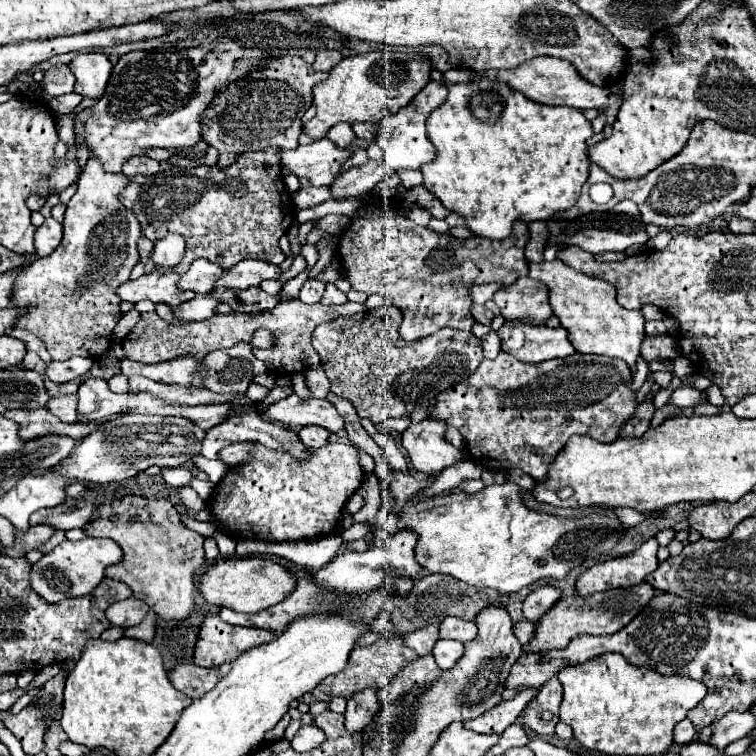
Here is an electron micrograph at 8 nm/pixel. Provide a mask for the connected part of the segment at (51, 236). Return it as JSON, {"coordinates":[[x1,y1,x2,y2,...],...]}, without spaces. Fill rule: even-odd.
{"coordinates":[[53,217,45,219,45,223,35,233,37,255,39,257,51,255,57,249,57,245,61,243,61,239,63,239,63,225,59,221,55,221]]}

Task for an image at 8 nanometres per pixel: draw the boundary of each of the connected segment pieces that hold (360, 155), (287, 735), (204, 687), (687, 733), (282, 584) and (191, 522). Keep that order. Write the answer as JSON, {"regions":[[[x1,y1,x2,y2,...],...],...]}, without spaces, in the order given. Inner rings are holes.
{"regions":[[[353,149,351,151,351,157,343,163,343,171,347,171,347,169,351,169,351,167,357,167,357,165,363,165,363,163,367,163,367,151,365,149]],[[290,708,288,713,291,716,291,722,284,733,284,739,287,741,292,740,295,733,301,727,301,713,299,710,297,708]],[[179,665,169,673,173,687,191,699,197,699,211,691,219,681,217,667,199,667,199,665]],[[683,719,675,725,675,743,677,745,687,745,697,737,697,731,689,719]],[[249,557,249,559,223,559,211,565,211,569,201,577,201,593,203,597,219,607,229,607,239,613,255,613,263,611,265,607,277,605,283,601,289,593,295,591,297,577,285,569,283,565,261,559,261,557]],[[181,515,181,523,183,523,185,527,189,527,191,530,202,534,205,538,212,536,215,530,217,530,217,526,215,526,213,522,198,522,192,518,187,517,187,515]]]}

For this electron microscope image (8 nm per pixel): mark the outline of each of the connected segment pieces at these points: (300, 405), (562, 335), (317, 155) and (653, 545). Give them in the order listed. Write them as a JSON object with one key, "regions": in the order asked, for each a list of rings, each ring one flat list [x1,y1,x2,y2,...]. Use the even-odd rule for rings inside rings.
{"regions":[[[295,393,273,403,265,415,287,425,319,425,331,433,345,429,345,419,325,399,301,399]],[[505,321,497,331,501,339,501,349,523,361,547,361,557,357,569,357,575,353,569,333,563,327,535,327,525,323]],[[319,139,295,149,281,149,281,165,293,175,305,177,311,185,331,185,341,173,341,163,349,149,335,147,329,139]],[[657,539,645,541,637,551,617,557,605,563,597,563,577,579,577,593,579,595,593,595,603,593,615,587,631,587,641,583,647,575,651,575,659,561,657,561]]]}

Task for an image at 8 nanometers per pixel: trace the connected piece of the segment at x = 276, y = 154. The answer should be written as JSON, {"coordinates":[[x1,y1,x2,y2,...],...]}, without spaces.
{"coordinates":[[271,147,249,151,225,169,199,165,193,169,173,167,163,171,155,181,143,185,133,211,147,239,157,241,167,233,181,233,187,239,185,255,175,267,177,273,187,271,189,263,199,257,223,269,243,259,281,265,285,255,279,249,279,239,295,221,293,199,283,183,280,150]]}

